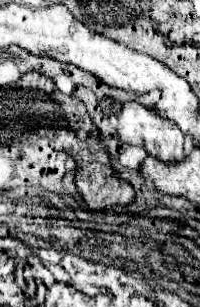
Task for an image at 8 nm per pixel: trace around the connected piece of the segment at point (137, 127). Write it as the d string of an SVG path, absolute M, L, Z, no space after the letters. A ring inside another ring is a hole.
M127 101L119 113L117 137L127 145L143 145L147 155L163 161L177 163L183 155L183 133L177 133L175 125L161 121L153 109Z

